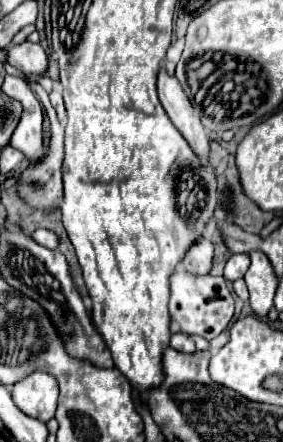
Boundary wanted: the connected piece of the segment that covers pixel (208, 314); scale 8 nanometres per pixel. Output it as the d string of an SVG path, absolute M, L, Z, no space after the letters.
M177 267L171 273L171 297L169 297L169 315L183 333L197 333L207 341L217 337L229 325L233 317L233 297L227 289L223 277L213 275L195 275Z

